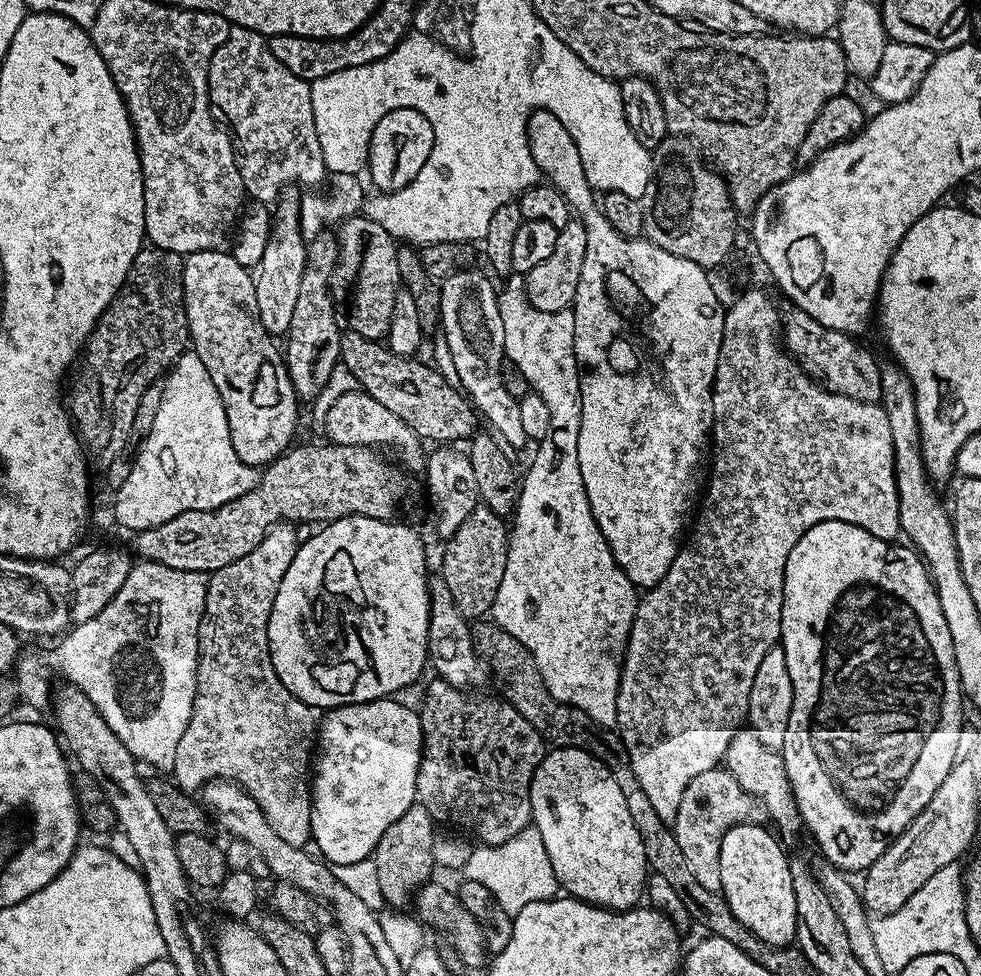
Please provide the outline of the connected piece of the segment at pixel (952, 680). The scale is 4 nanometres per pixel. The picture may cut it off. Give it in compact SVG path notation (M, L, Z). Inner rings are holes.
M823 520L821 524L806 530L802 538L798 538L798 546L794 546L794 550L790 550L790 558L786 558L779 647L786 654L786 670L790 670L790 682L794 690L782 755L788 780L796 794L800 819L806 832L808 828L809 834L816 839L821 852L819 855L823 859L829 860L845 874L863 873L874 862L878 862L890 841L904 833L916 821L918 814L922 814L930 798L934 798L938 786L942 786L946 774L956 767L961 755L960 731L964 728L964 708L960 705L960 675L956 672L950 630L946 626L946 618L942 618L936 585L923 559L911 547L903 548L900 542L874 538L874 534L845 520Z

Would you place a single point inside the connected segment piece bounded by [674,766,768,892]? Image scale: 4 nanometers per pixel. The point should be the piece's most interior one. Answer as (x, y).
(715, 802)

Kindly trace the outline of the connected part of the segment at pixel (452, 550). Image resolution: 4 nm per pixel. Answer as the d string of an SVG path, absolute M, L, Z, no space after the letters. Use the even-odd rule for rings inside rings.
M479 503L455 534L447 539L438 572L449 587L450 594L454 594L455 606L464 619L481 619L491 611L506 570L509 535L507 521L487 505Z

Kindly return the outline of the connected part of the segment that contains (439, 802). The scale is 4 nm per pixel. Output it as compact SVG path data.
M439 678L433 679L429 683L424 704L418 709L420 729L424 735L424 746L420 749L420 765L418 766L418 778L416 779L416 799L428 811L430 818L437 825L453 824L454 827L461 828L461 833L467 834L466 832L469 832L470 835L477 836L477 841L480 844L501 844L510 838L514 838L514 834L518 834L532 824L530 786L532 785L532 776L538 770L541 762L544 761L546 741L544 737L538 734L538 730L534 730L534 726L530 726L530 722L526 722L526 718L522 718L522 714L518 714L518 710L514 710L514 706L510 706L500 698L487 700L484 696L476 695L480 694L469 694L465 689L450 686L445 680Z

